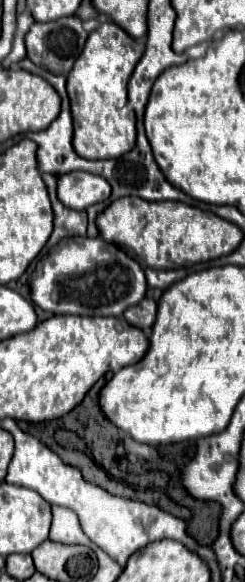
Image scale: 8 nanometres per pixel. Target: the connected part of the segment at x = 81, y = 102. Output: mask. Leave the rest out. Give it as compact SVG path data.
M101 23L85 43L81 59L67 75L67 91L73 113L73 147L85 159L117 159L137 143L137 117L127 99L127 83L145 55L145 43L137 43L119 25Z

